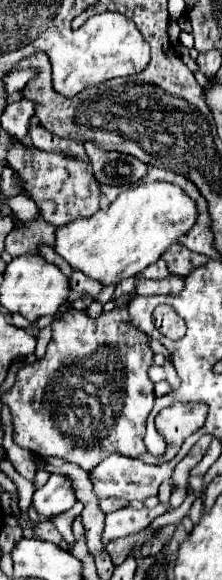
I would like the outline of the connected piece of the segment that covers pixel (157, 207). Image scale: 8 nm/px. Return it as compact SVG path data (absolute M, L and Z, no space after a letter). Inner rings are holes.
M151 182L141 184L137 188L131 188L127 192L121 192L117 200L103 212L95 212L91 218L79 218L73 220L61 228L55 230L55 244L53 250L65 258L73 270L83 272L85 276L101 282L103 286L119 284L125 278L137 276L141 270L145 270L149 264L157 262L159 256L173 244L181 242L185 234L189 232L189 226L193 226L193 220L197 218L195 202L179 188L169 182Z

